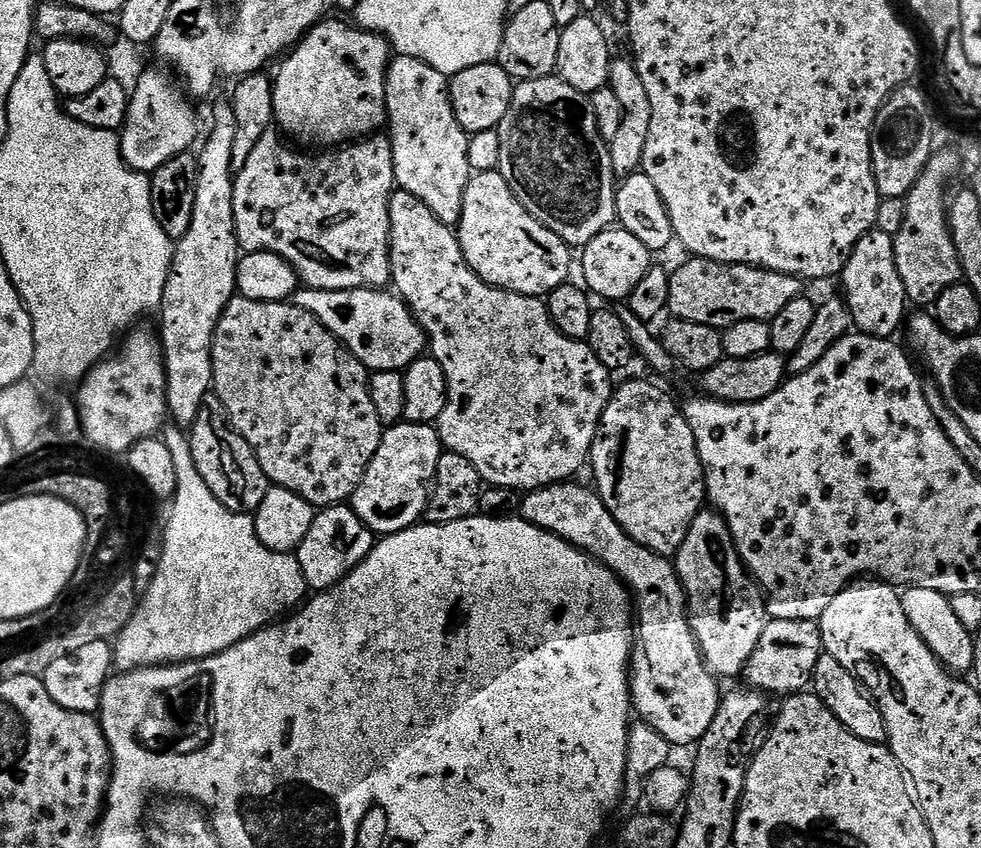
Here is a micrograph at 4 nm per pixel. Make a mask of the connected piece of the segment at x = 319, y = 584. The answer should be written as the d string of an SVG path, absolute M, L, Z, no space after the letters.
M333 504L330 508L319 509L310 526L310 534L302 538L300 547L294 553L296 561L300 563L305 585L312 590L334 587L364 561L373 543L374 533L362 523L352 507Z

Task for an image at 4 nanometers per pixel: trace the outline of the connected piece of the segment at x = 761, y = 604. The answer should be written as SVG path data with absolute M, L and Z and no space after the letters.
M702 510L694 518L674 563L688 602L688 621L704 656L704 664L717 678L739 677L762 636L766 600L760 585L740 559L728 523L719 511L708 511Z

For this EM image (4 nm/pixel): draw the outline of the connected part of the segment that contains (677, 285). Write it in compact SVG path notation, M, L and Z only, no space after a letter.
M691 257L670 274L669 313L675 318L723 330L738 321L769 322L795 298L803 295L803 281L764 268L746 264L716 263L710 259Z

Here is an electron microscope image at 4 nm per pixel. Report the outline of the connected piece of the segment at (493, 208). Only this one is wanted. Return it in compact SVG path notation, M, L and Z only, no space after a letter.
M498 170L477 172L469 180L462 198L460 222L454 231L470 270L490 286L544 298L569 279L573 249L518 202Z

